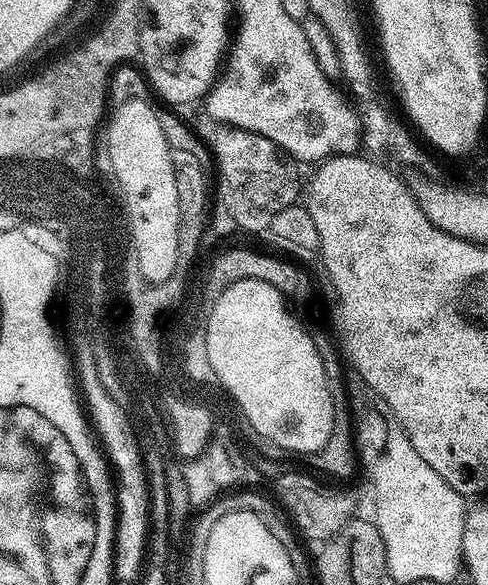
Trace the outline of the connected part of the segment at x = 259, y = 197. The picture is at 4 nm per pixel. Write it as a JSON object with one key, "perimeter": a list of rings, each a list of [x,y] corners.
{"perimeter":[[[233,126],[214,128],[213,138],[207,141],[211,150],[212,160],[215,162],[215,193],[221,196],[220,230],[228,230],[233,235],[238,229],[268,232],[272,219],[287,206],[296,204],[299,193],[298,164],[284,150],[278,148],[273,141],[255,132]]]}

